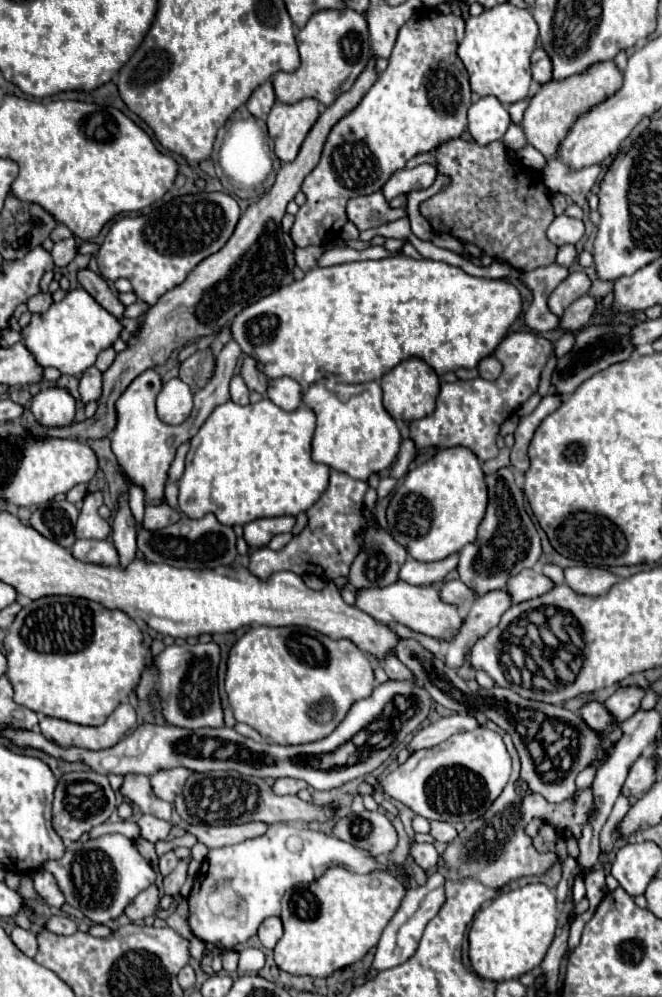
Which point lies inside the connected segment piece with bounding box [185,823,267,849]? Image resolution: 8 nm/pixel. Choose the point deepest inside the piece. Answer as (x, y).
(211, 836)

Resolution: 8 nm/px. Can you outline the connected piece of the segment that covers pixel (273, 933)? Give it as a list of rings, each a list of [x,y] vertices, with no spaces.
[[[267,917],[261,927],[259,927],[259,939],[261,943],[267,947],[267,949],[273,949],[277,945],[277,941],[281,939],[283,935],[283,925],[281,925],[281,919],[279,917]]]

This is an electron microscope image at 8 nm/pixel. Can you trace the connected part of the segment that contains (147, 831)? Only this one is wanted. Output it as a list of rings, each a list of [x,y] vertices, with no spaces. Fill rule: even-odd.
[[[143,815],[139,821],[137,821],[139,829],[141,829],[141,837],[155,843],[155,841],[161,841],[161,839],[167,839],[167,833],[171,831],[171,823],[169,821],[163,821],[163,819],[157,819],[153,815]]]

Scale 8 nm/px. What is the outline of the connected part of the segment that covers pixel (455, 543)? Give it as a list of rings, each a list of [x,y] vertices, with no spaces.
[[[449,447],[437,451],[431,459],[405,475],[387,507],[387,523],[393,539],[403,545],[411,557],[417,561],[439,561],[475,541],[485,507],[487,483],[477,455],[467,447]]]

